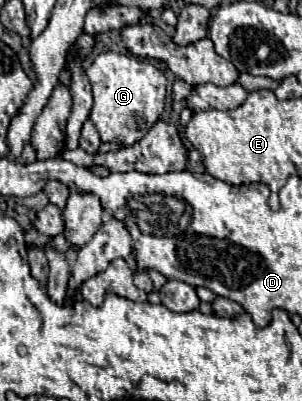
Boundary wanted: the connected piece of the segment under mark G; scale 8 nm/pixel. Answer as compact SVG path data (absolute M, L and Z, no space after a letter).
M103 52L93 60L85 74L93 86L95 98L89 118L97 126L103 142L131 146L147 134L155 120L159 120L165 104L167 78L149 62L117 52Z

